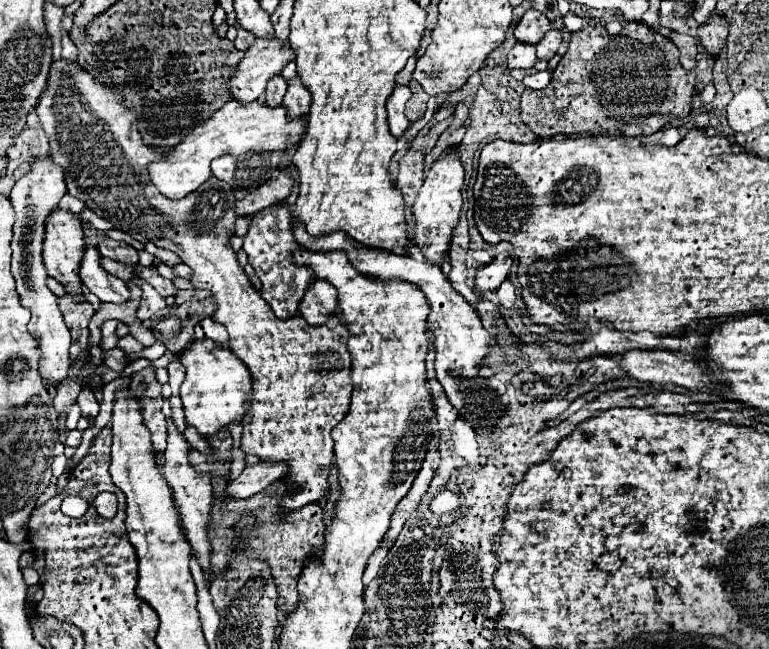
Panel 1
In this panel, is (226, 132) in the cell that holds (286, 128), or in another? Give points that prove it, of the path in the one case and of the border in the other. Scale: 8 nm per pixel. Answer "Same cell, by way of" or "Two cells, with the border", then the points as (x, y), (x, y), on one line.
Same cell, by way of (242, 123)

